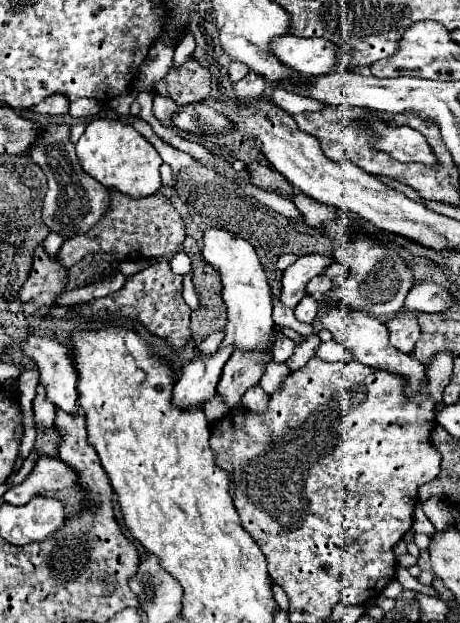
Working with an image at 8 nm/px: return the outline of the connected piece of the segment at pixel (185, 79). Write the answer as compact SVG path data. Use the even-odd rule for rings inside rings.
M190 59L182 67L170 69L170 73L156 83L156 91L170 97L176 105L202 101L210 93L210 73Z

